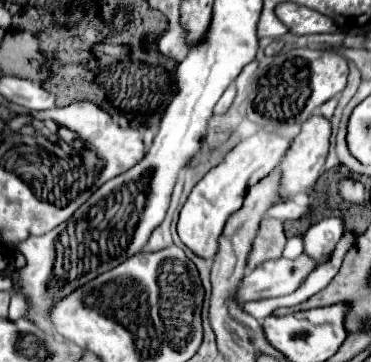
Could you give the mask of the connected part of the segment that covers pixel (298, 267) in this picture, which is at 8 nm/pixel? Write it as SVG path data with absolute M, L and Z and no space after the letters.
M305 252L293 260L277 258L259 264L253 272L249 272L237 290L237 300L251 302L263 298L275 298L295 292L303 280L319 266L319 262Z

